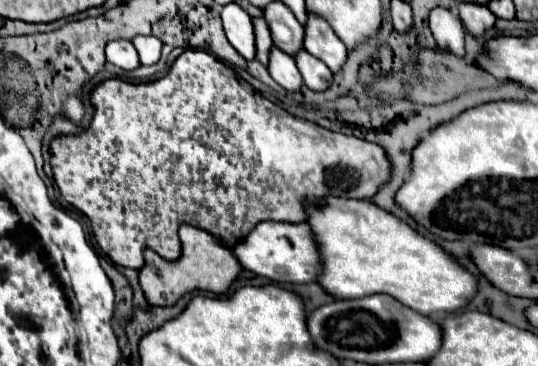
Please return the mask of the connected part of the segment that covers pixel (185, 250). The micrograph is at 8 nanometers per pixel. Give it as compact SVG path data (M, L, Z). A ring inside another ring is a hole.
M181 225L179 239L181 239L181 257L175 261L165 261L151 249L145 249L143 253L145 265L139 269L139 285L149 305L169 307L189 291L225 293L241 271L241 265L233 257L231 249L219 245L219 241L211 237L207 231L195 229L191 225Z

